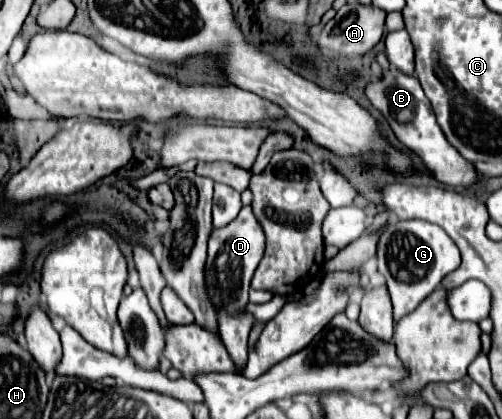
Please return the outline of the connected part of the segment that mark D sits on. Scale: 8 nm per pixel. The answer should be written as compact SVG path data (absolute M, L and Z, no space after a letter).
M251 206L241 208L239 216L225 228L215 228L209 236L209 252L205 262L205 288L211 304L217 310L217 330L231 354L235 366L245 366L247 362L247 338L253 326L253 316L245 310L249 304L249 284L255 268L259 266L265 250L263 230L251 214Z

